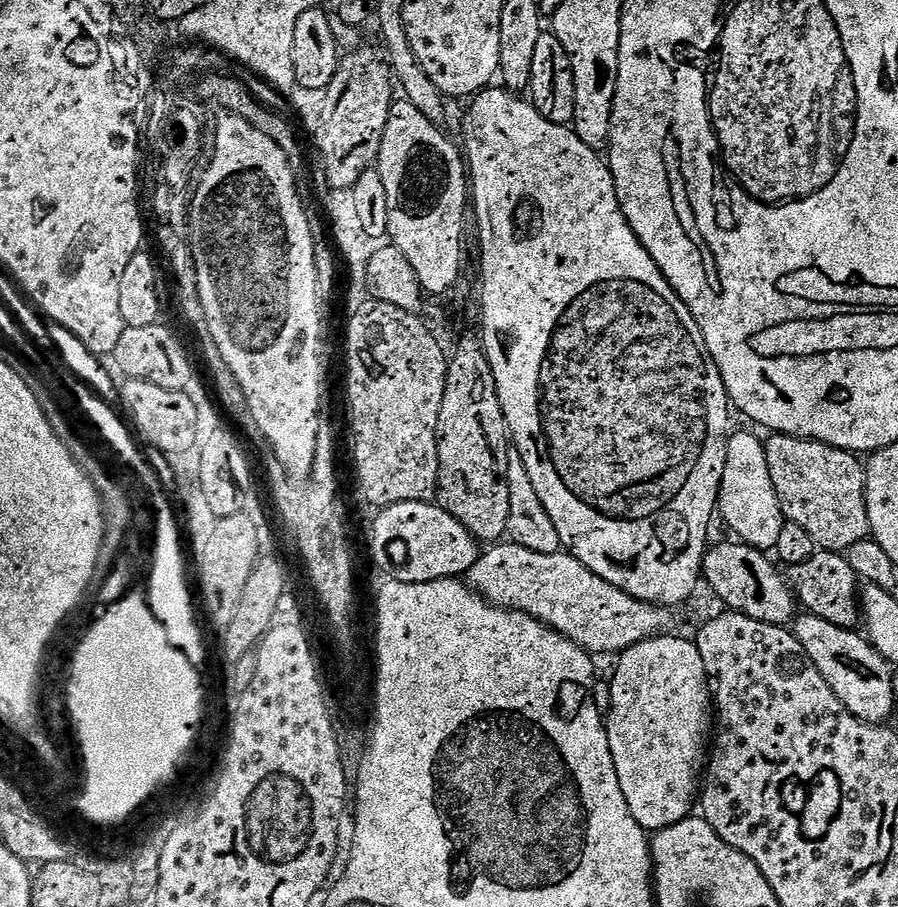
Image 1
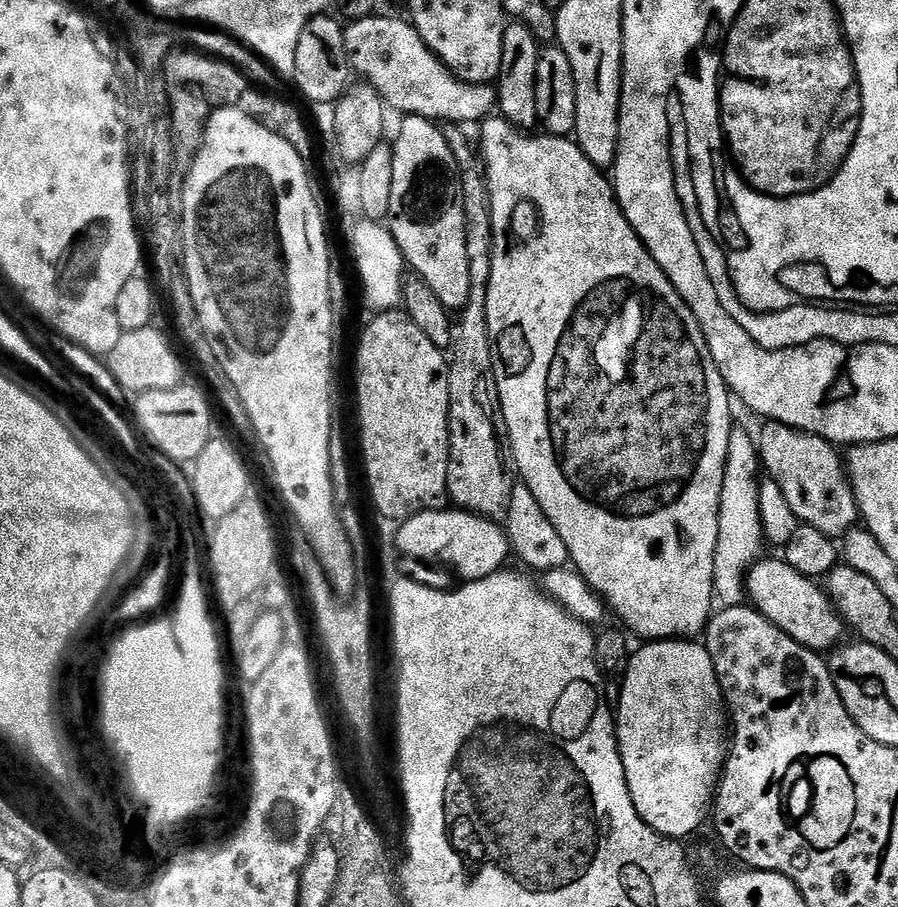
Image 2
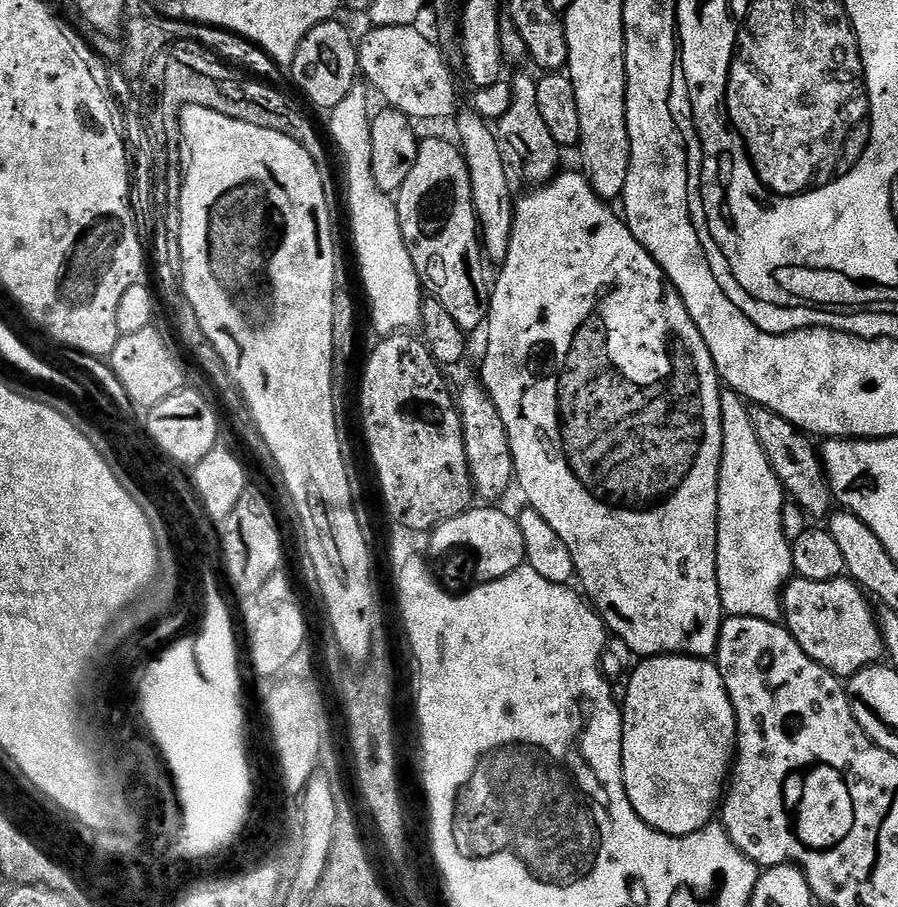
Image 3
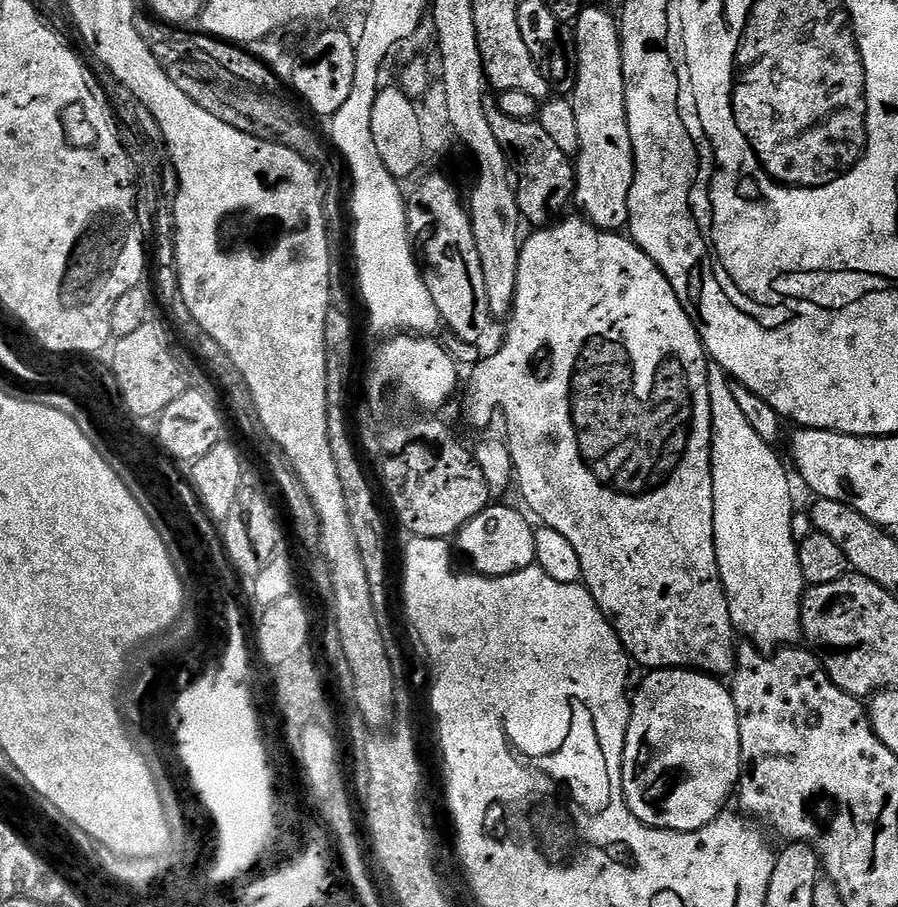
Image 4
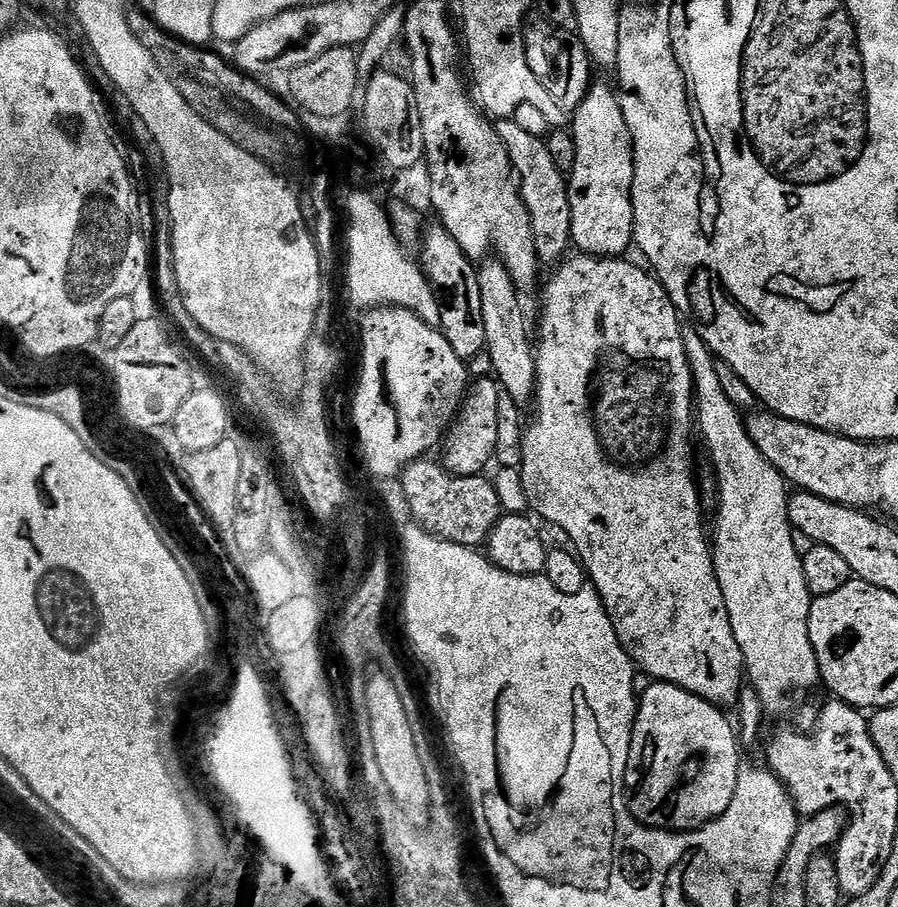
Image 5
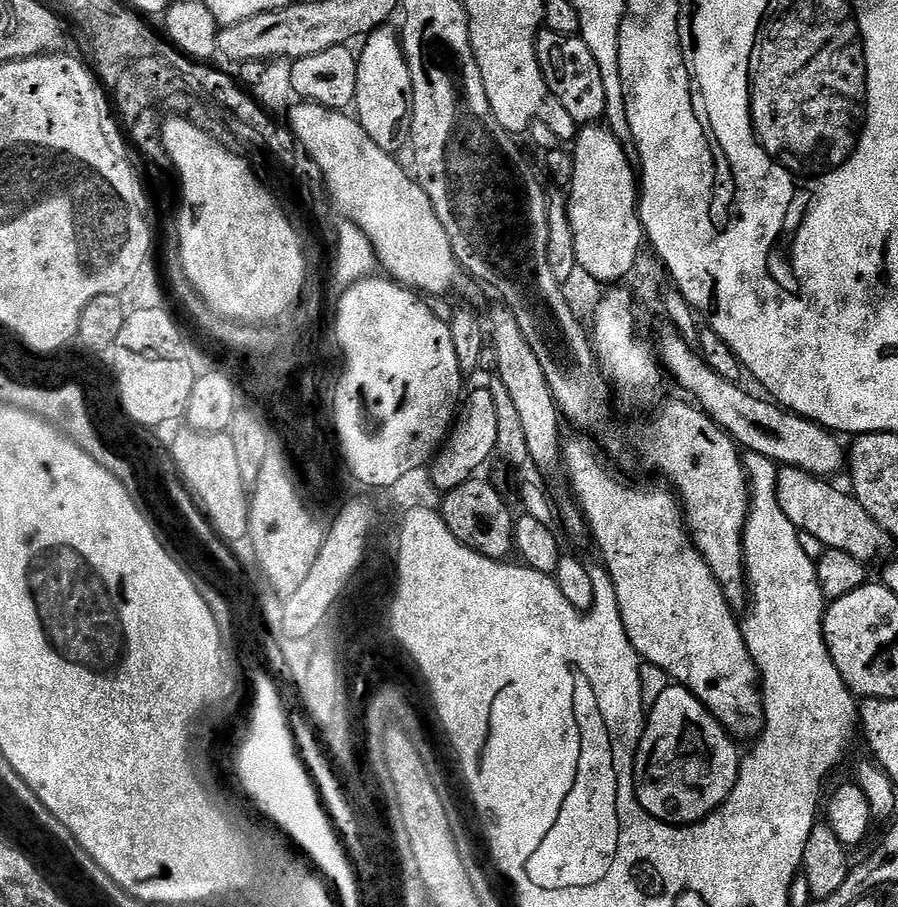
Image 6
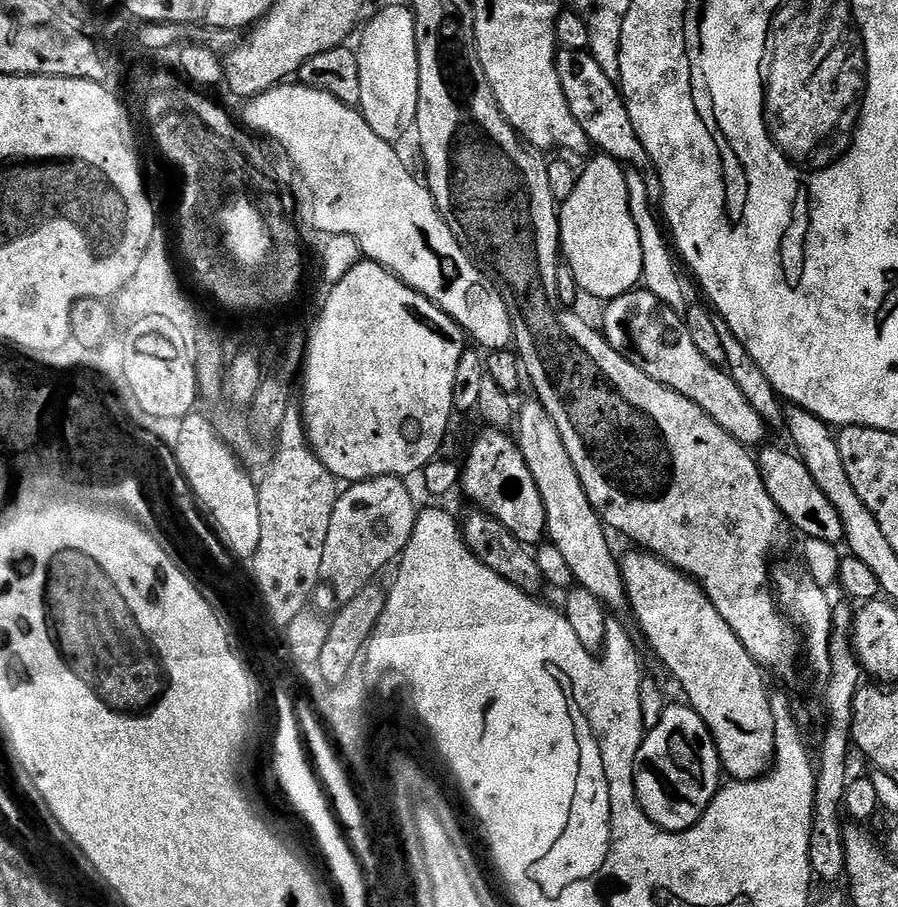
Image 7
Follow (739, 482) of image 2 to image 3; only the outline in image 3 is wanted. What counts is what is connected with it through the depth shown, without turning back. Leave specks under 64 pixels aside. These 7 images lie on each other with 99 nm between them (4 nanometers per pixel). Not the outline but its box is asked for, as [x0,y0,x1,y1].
[716,387,793,621]

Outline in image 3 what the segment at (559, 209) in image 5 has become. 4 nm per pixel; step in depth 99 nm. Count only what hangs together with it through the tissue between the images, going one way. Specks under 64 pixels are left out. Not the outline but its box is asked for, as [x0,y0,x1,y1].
[498,75,562,186]

